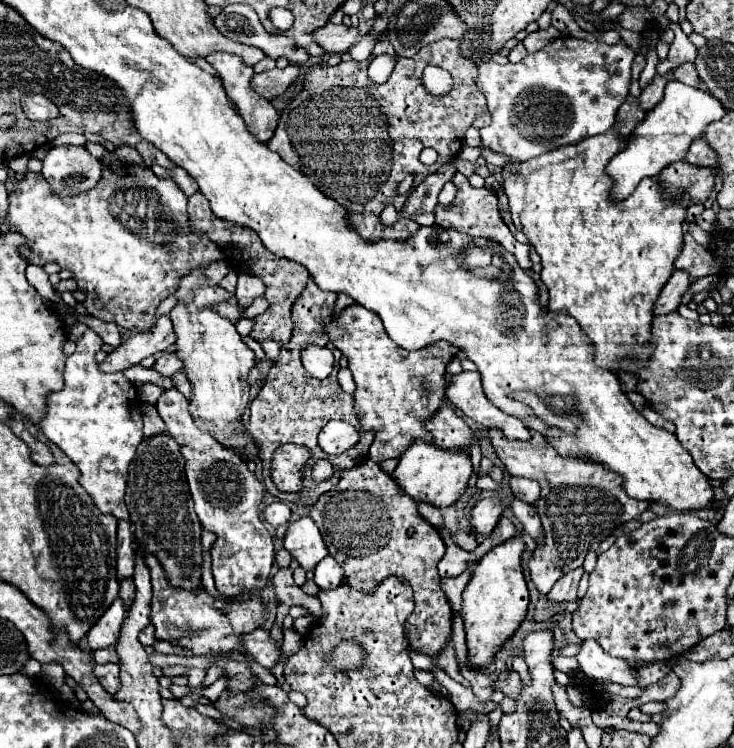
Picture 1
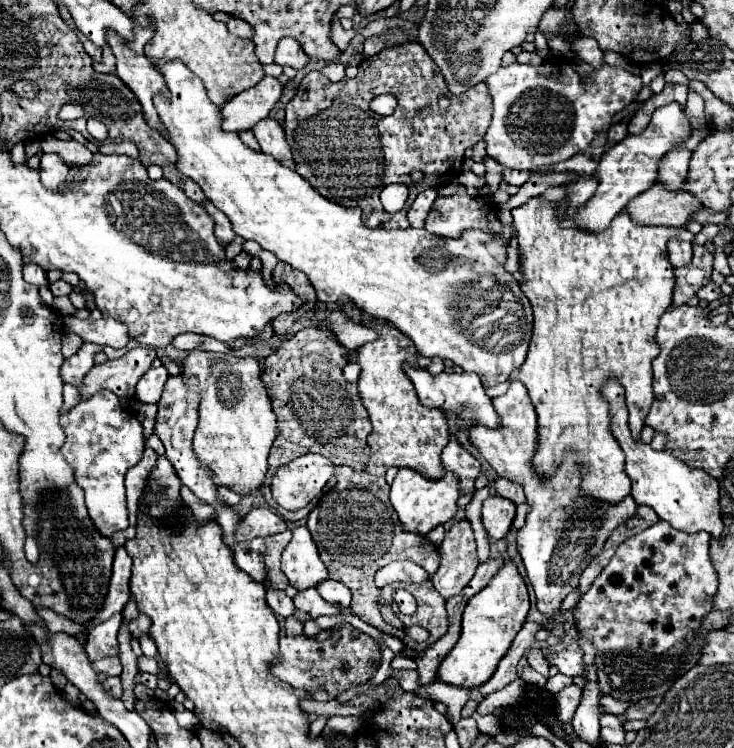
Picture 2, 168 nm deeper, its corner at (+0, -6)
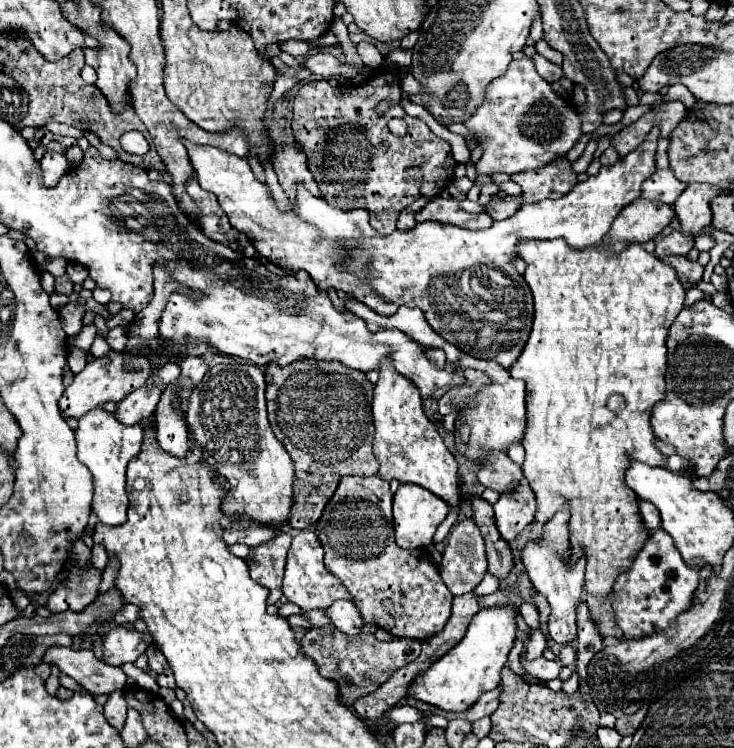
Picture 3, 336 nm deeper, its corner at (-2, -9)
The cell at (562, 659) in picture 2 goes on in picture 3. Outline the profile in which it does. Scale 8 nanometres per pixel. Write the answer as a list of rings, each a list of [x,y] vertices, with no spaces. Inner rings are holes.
[[[538,657],[538,659],[534,659],[534,661],[526,661],[524,663],[524,669],[526,669],[526,673],[528,675],[532,675],[532,677],[538,677],[540,681],[550,681],[550,679],[556,679],[558,677],[558,673],[560,673],[560,663],[558,661],[548,661],[548,659],[544,659],[544,657]]]

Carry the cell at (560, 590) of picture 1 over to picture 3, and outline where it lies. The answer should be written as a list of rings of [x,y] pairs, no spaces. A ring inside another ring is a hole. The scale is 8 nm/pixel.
[[[500,687],[494,689],[494,691],[490,691],[490,693],[484,693],[484,695],[478,699],[478,703],[474,703],[474,705],[464,713],[464,719],[470,721],[470,723],[474,723],[474,721],[478,721],[478,719],[482,719],[482,717],[490,717],[490,715],[496,711],[496,707],[498,707],[498,693],[500,693]]]

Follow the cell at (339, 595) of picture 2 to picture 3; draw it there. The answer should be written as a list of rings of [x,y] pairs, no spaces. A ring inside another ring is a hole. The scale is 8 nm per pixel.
[[[336,601],[328,607],[328,617],[332,619],[332,625],[346,635],[358,635],[364,627],[358,607],[352,601]]]

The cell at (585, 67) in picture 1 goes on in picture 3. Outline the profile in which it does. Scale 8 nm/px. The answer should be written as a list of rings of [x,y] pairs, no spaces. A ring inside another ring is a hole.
[[[522,57],[520,61],[512,61],[506,75],[498,77],[496,81],[492,81],[488,85],[484,103],[480,105],[476,115],[466,121],[466,127],[476,137],[480,137],[480,147],[484,149],[482,159],[476,163],[476,173],[478,175],[494,175],[494,173],[514,175],[514,173],[520,173],[520,171],[540,169],[540,167],[548,165],[552,159],[564,157],[574,147],[578,137],[582,135],[578,113],[572,107],[568,107],[566,99],[556,95],[550,89],[548,81],[544,81],[536,73],[532,57]]]

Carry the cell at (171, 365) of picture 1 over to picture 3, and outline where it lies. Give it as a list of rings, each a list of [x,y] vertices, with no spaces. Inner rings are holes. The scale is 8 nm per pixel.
[[[146,383],[142,389],[136,389],[130,393],[130,397],[124,397],[114,411],[114,417],[122,421],[122,425],[136,425],[140,419],[150,417],[160,401],[164,385],[162,383]]]

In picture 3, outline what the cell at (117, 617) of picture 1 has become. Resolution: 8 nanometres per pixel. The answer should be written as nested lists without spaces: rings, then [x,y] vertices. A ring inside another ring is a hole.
[[[114,625],[110,633],[104,637],[104,649],[102,649],[104,663],[108,665],[134,663],[152,643],[154,639],[148,633],[140,633],[136,629]]]

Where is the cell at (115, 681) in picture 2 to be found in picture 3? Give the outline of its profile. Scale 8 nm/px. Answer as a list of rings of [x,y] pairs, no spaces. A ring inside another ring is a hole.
[[[122,691],[110,693],[110,699],[108,699],[108,703],[104,705],[104,717],[106,717],[106,721],[108,721],[116,731],[122,731],[122,727],[124,727],[126,709],[128,709],[128,707],[126,707],[126,701],[124,701]]]

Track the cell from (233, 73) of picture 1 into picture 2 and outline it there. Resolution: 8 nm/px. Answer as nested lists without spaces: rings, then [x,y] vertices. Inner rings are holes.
[[[264,118],[252,128],[252,132],[254,132],[254,136],[256,136],[256,140],[258,140],[264,154],[274,156],[278,162],[282,162],[286,166],[294,166],[290,146],[284,138],[284,130],[276,120]]]

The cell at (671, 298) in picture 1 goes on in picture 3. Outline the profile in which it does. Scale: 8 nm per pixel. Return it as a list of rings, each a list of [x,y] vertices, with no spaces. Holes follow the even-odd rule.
[[[674,255],[674,257],[660,257],[660,261],[664,261],[666,265],[670,265],[676,271],[678,279],[682,281],[682,285],[686,289],[690,289],[696,281],[702,279],[704,267],[700,263],[692,263],[686,257],[678,257],[678,255]]]

